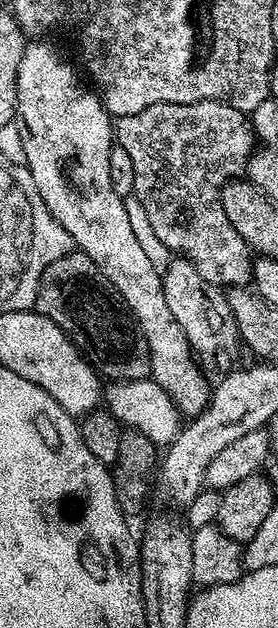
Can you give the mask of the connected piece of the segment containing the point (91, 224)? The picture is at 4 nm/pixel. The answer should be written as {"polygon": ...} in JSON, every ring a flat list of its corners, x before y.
{"polygon":[[38,41,35,45,27,44,22,50,22,58,16,75,16,95,18,96,18,104,16,106,16,117,20,122,19,131,23,137,23,149,27,156,25,166,29,169,32,179,36,183,36,187,40,191,40,199,48,207,48,211,54,216,57,221,64,227,64,231,68,231,68,235,72,235,75,246,84,255,88,255,88,259,92,259,92,263,96,263,96,267,104,275,104,279,110,281,112,286,118,293,119,298,124,302,127,310,131,309,134,312,134,321,137,332,141,333,142,337,148,343,148,351,150,352,150,377,157,385,164,387,164,391,168,393,172,399,172,403,178,409,179,414,185,415,187,418,193,419,198,414,206,410,206,404,210,401,212,392,211,382,206,382,206,377,203,366,200,364,195,352,191,349,188,343,188,337,184,335,184,331,180,328,180,323,176,323,176,319,172,316,172,311,168,308,168,302,164,300,164,287,162,286,162,277,160,271,152,265,151,260,147,258,147,254,143,252,143,248,139,246,135,238,135,234,131,230,131,224,125,211,124,198,116,195,116,191,112,191,112,178,108,175,108,155,112,144,112,118,106,112,102,105,101,96,93,88,84,86,78,82,78,77,74,74,74,69,53,49,50,45,45,45,44,42]]}

